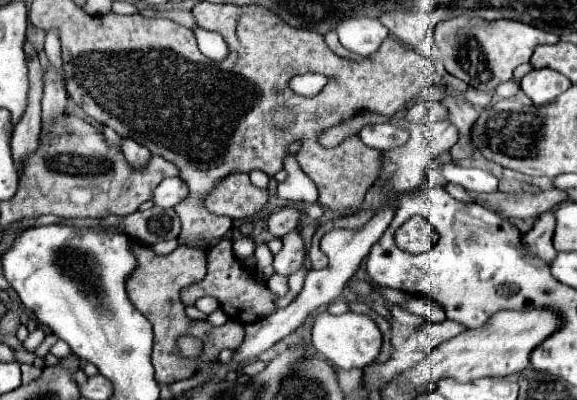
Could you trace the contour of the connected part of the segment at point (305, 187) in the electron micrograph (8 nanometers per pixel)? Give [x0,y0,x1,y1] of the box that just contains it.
[278,157,318,203]

